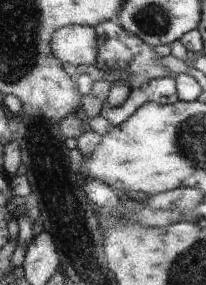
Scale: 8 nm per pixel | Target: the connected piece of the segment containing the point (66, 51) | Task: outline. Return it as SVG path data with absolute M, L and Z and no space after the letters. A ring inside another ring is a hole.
M71 24L60 27L51 39L51 52L61 62L85 68L98 56L98 34L92 25Z

